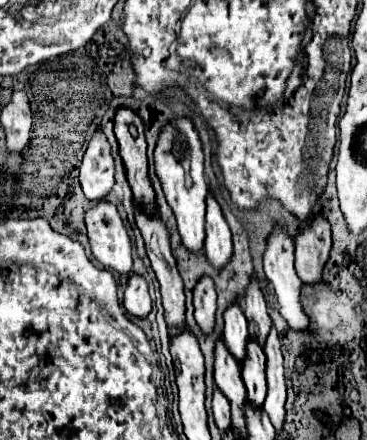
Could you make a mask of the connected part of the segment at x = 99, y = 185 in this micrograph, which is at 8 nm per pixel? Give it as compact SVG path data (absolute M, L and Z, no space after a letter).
M98 131L80 165L80 185L88 201L104 201L106 195L114 187L114 159L110 153L110 143L106 141L104 133Z

